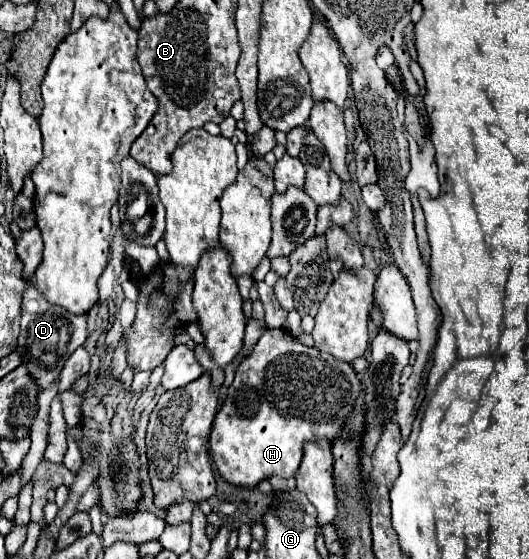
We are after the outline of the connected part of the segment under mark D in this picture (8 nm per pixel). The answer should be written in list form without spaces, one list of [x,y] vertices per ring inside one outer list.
[[[27,283],[21,303],[21,331],[19,331],[17,353],[21,355],[23,365],[27,365],[29,375],[33,377],[39,393],[59,379],[59,373],[67,357],[85,343],[87,339],[85,327],[87,327],[87,315],[73,315],[59,309],[59,305],[51,305],[31,283]]]

